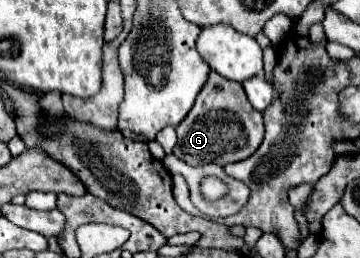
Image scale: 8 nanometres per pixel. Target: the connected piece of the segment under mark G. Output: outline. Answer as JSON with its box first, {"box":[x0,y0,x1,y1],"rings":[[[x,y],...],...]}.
{"box":[174,72,262,166],"rings":[[[210,72],[210,78],[198,94],[190,114],[178,124],[178,144],[174,148],[174,156],[190,166],[204,166],[210,162],[224,166],[252,156],[262,144],[262,138],[262,114],[250,106],[242,84]]]}

